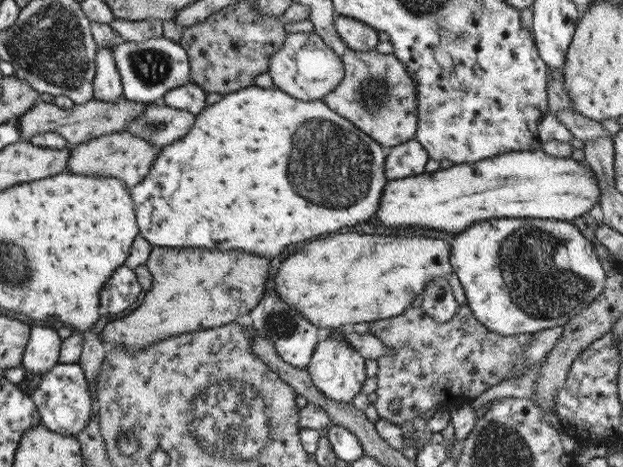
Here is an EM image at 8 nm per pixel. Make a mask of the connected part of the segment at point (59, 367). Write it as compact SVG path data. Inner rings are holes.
M57 363L45 373L26 373L24 376L29 383L29 398L35 404L40 422L45 428L62 436L74 436L87 425L93 408L87 379L78 363Z

